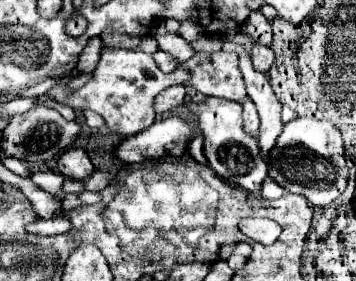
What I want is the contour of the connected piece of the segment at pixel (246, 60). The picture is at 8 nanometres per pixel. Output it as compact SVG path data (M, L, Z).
M250 53L240 55L240 69L242 69L244 81L246 81L246 91L248 91L250 99L256 103L256 109L260 115L258 143L260 143L262 155L268 157L272 147L276 145L278 135L282 133L282 119L280 119L282 103L274 95L268 77L252 67Z

